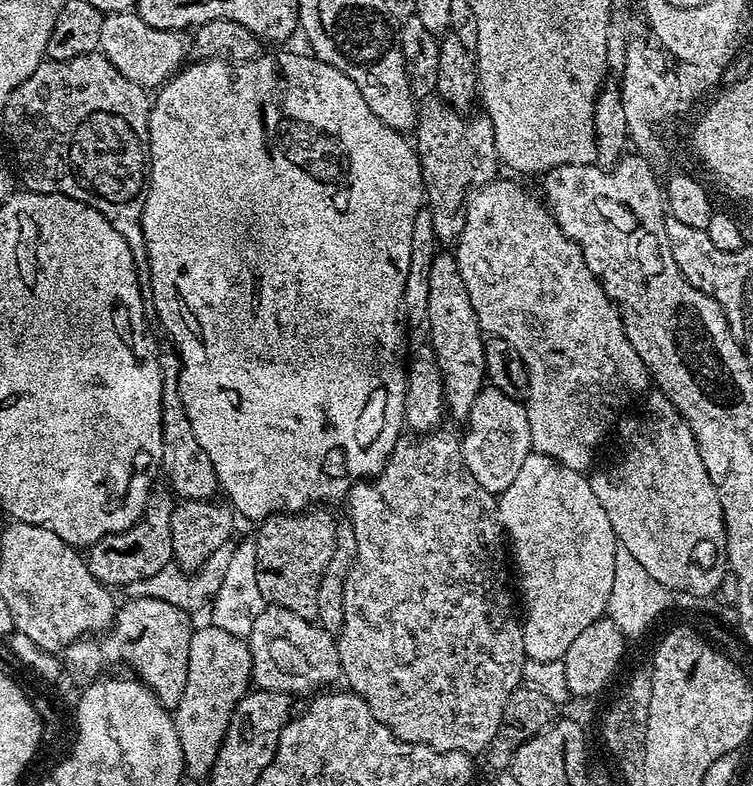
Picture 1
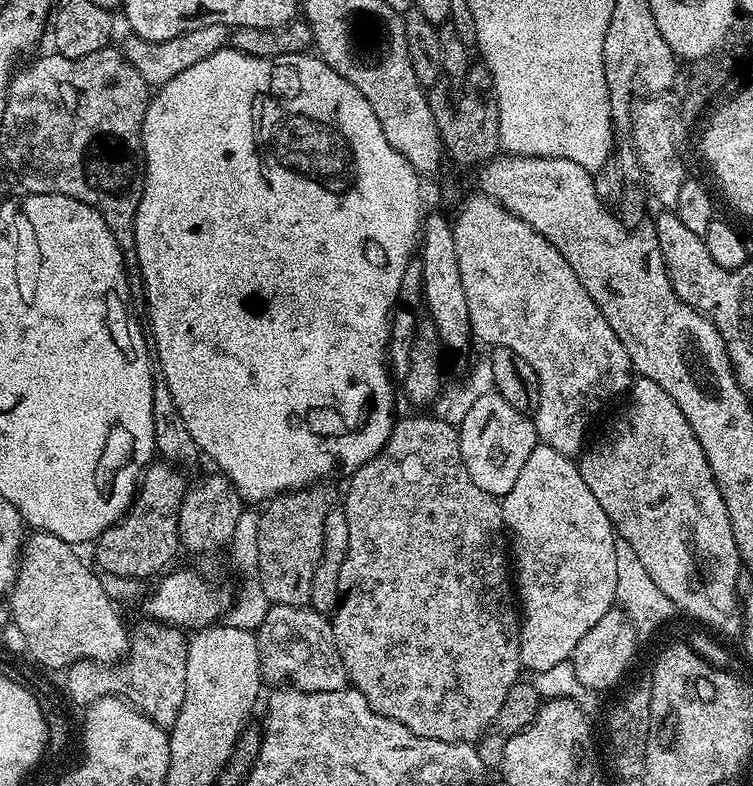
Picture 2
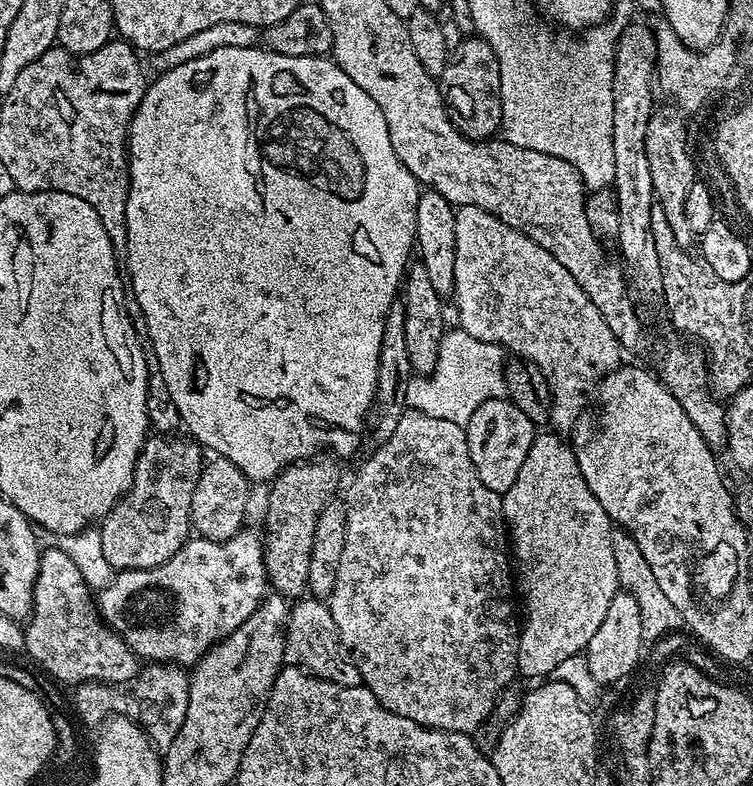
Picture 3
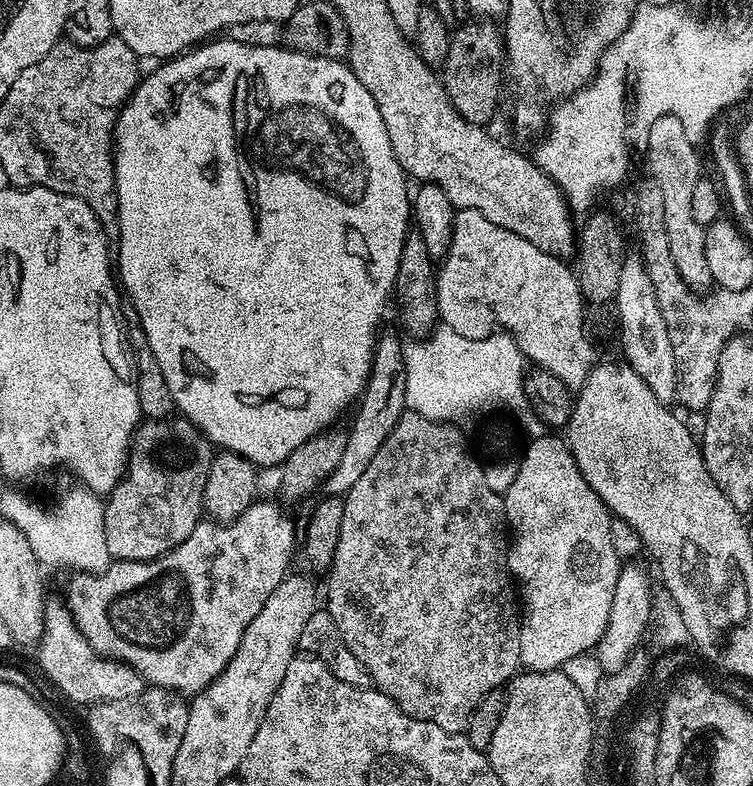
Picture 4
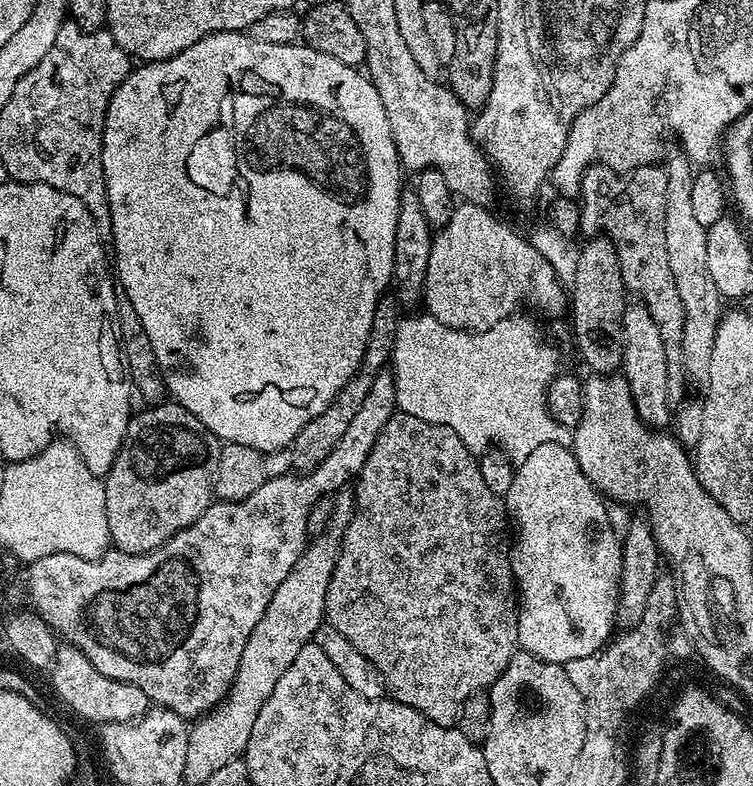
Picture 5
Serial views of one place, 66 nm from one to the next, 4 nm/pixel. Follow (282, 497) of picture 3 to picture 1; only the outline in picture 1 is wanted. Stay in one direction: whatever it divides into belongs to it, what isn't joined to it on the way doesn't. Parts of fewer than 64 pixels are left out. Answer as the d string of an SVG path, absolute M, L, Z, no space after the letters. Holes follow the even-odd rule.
M305 510L270 516L257 528L260 528L254 532L257 544L257 580L262 598L269 605L285 608L306 620L315 621L318 614L318 590L326 574L326 566L330 566L330 558L334 558L338 524L332 521L328 510Z

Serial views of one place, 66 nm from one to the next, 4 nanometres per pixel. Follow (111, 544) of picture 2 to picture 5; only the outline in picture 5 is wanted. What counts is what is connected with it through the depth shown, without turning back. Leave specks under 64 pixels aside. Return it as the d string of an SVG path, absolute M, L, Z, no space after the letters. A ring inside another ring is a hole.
M156 402L145 412L137 411L128 421L122 446L112 463L112 469L103 477L106 494L106 522L108 539L121 552L137 556L161 548L174 534L198 522L214 503L212 479L218 466L222 441L216 437L190 410L175 402Z

